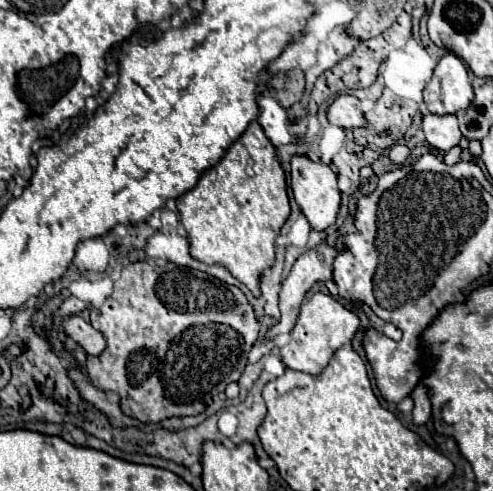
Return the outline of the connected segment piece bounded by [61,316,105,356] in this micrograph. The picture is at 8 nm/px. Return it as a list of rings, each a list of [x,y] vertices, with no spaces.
[[[69,316],[65,320],[61,320],[61,328],[63,332],[73,338],[79,346],[83,346],[83,350],[91,356],[99,356],[105,348],[105,338],[99,330],[95,330],[91,324],[87,324],[81,316]]]

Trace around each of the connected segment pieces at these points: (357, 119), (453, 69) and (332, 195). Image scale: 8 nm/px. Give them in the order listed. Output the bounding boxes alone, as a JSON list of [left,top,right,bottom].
[[327,94,369,128],[433,54,475,116],[291,156,341,232]]

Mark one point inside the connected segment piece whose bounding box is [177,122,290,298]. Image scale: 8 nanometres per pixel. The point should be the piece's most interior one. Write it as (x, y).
(233, 214)

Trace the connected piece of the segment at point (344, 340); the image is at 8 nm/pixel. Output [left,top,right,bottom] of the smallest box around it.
[281,294,361,374]

